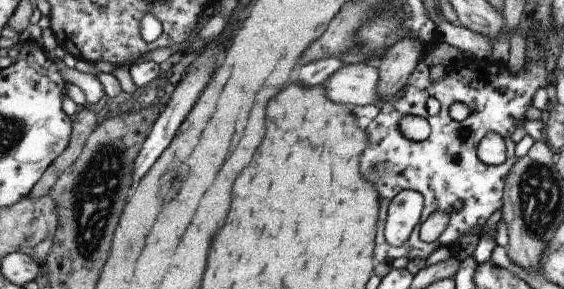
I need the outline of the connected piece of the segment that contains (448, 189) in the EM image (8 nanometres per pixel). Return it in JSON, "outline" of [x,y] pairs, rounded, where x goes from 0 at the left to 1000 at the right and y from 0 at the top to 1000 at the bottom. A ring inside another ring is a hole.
{"outline":[[[947,125],[933,131],[929,221],[911,260],[904,260],[897,225],[878,221],[844,197],[810,211],[787,246],[775,280],[759,263],[759,225],[748,204],[741,211],[730,253],[723,263],[713,329],[677,356],[670,394],[658,412],[645,446],[651,491],[642,522],[642,619],[660,633],[670,671],[667,820],[663,820],[661,896],[665,910],[691,907],[702,893],[755,896],[770,862],[798,855],[814,813],[833,785],[848,782],[851,799],[871,737],[888,716],[888,675],[899,592],[913,561],[913,495],[904,484],[904,464],[922,419],[933,419],[931,377],[941,370],[941,343],[954,304],[972,304],[970,246],[965,208],[952,166]],[[770,336],[780,356],[780,381],[771,401],[755,388],[755,343]],[[807,349],[828,363],[837,391],[817,422],[794,401],[794,367]],[[715,398],[736,398],[755,412],[764,439],[762,467],[748,488],[736,491],[720,481],[706,453],[706,412]],[[862,457],[885,460],[895,495],[897,550],[881,574],[855,564],[844,543],[848,491]],[[713,657],[738,657],[750,682],[750,720],[745,772],[771,727],[798,740],[791,789],[777,824],[762,841],[741,824],[743,775],[729,799],[725,824],[706,855],[695,858],[684,841],[677,806],[688,699]],[[814,689],[821,713],[805,727],[801,702]]]}

